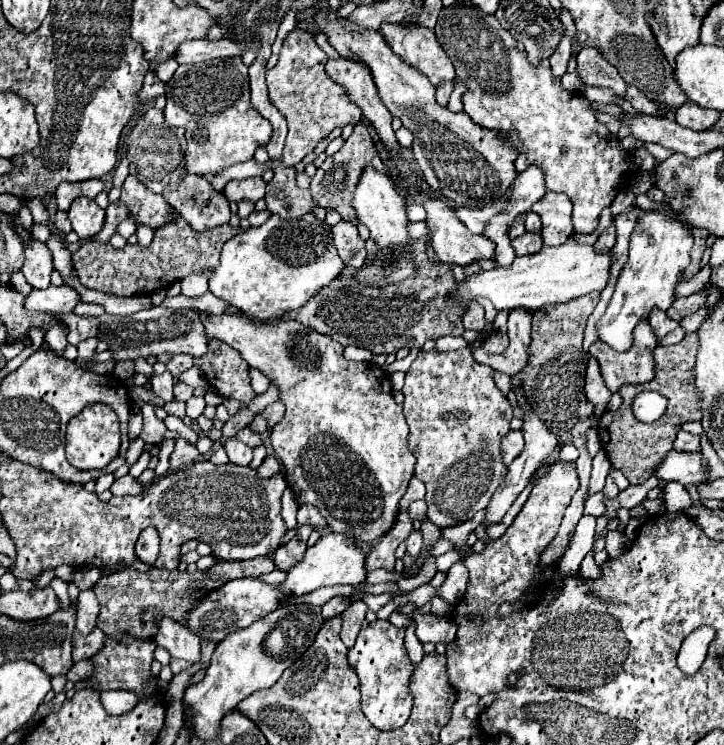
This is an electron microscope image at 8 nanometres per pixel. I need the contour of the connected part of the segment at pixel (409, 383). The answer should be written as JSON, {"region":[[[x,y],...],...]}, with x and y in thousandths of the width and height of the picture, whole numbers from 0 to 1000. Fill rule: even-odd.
{"region":[[[649,471],[577,474],[577,479],[561,501],[555,528],[558,560],[566,573],[564,603],[572,605],[575,613],[572,640],[586,646],[588,651],[591,697],[599,699],[605,707],[622,707],[652,697],[663,683],[671,683],[677,667],[693,651],[702,630],[693,621],[691,592],[699,581],[704,581],[707,546],[699,530],[682,514],[682,495],[660,487]]]}

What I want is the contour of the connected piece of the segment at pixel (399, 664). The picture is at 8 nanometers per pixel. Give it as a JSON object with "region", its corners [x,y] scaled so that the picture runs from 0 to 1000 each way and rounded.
{"region":[[[517,834],[494,850],[492,866],[481,874],[481,887],[497,909],[500,954],[519,979],[550,979],[561,970],[569,952],[569,933],[564,928],[572,893],[558,868],[558,842],[547,842],[539,834]]]}

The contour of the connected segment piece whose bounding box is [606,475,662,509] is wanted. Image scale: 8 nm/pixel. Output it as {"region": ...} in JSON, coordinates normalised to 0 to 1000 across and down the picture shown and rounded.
{"region":[[[898,638],[887,651],[870,651],[867,656],[856,659],[856,664],[854,664],[851,670],[840,670],[840,672],[837,672],[837,683],[854,683],[854,681],[867,681],[867,683],[873,683],[873,681],[884,678],[887,670],[895,664],[895,659],[903,656],[903,654],[909,654],[909,651],[914,651],[914,648],[909,646],[909,640]]]}

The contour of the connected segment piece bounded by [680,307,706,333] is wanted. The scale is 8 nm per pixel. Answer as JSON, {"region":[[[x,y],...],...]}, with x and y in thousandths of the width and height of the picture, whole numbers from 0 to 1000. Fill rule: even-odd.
{"region":[[[970,412],[967,417],[961,417],[961,420],[956,420],[956,423],[950,423],[939,436],[942,436],[942,442],[948,444],[948,447],[956,447],[956,444],[961,444],[967,436],[970,436],[970,431],[972,431],[972,426],[975,426],[975,415]]]}

